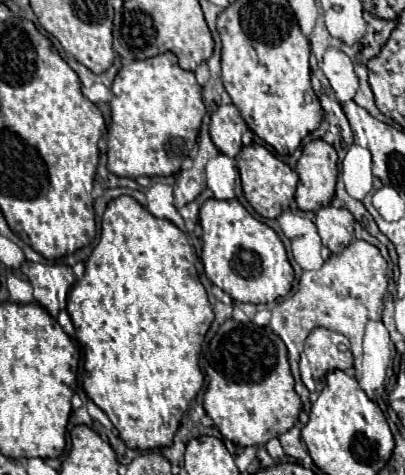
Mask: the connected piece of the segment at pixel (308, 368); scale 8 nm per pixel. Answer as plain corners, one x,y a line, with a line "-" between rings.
316,327
304,345
300,354
300,376
311,392
319,392
324,386
325,377
332,369
350,369
352,353
350,341
336,331

